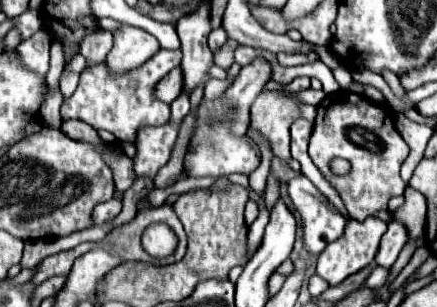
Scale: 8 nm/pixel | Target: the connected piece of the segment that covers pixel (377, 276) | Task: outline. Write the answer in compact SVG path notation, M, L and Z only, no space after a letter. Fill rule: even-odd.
M375 266L375 268L371 270L371 274L367 276L367 280L365 280L363 286L365 286L365 288L379 288L381 284L385 284L387 276L389 276L389 270L387 270L387 268Z

